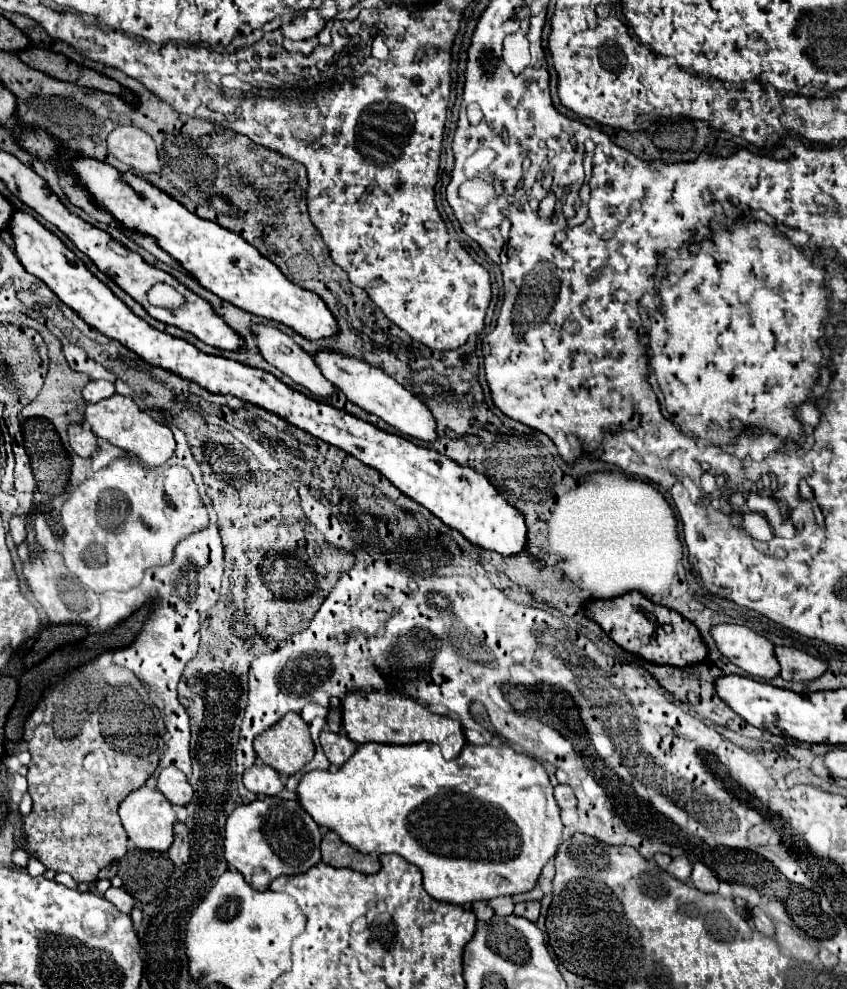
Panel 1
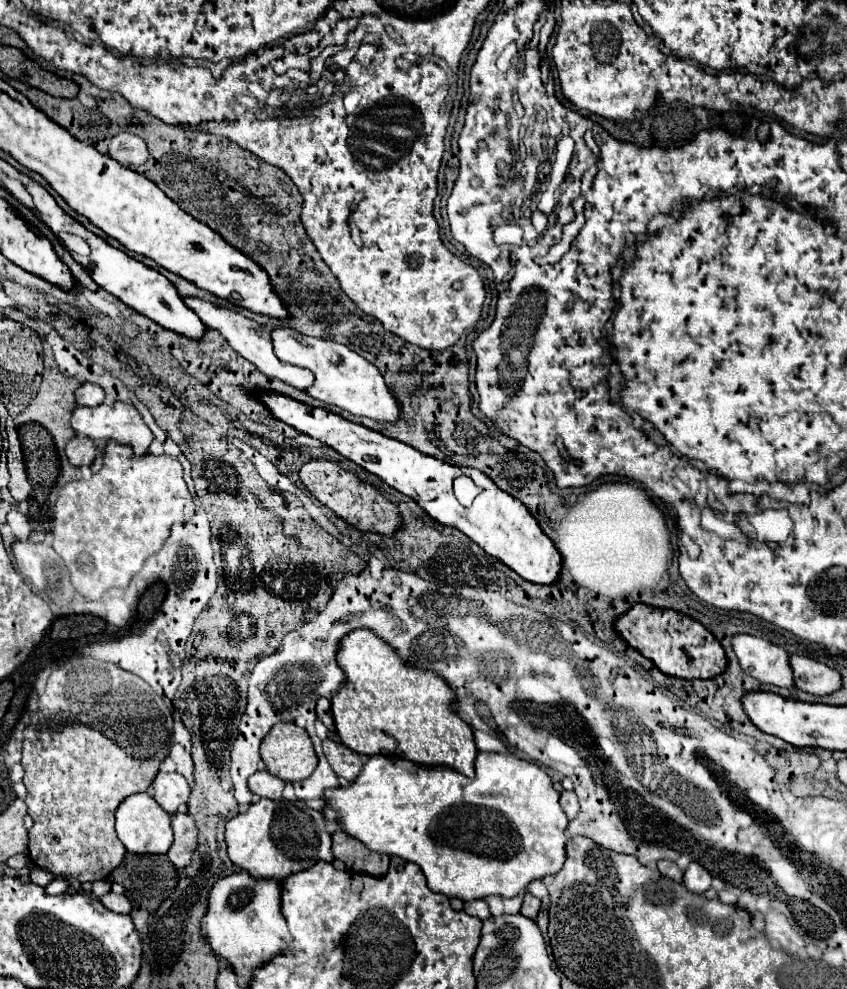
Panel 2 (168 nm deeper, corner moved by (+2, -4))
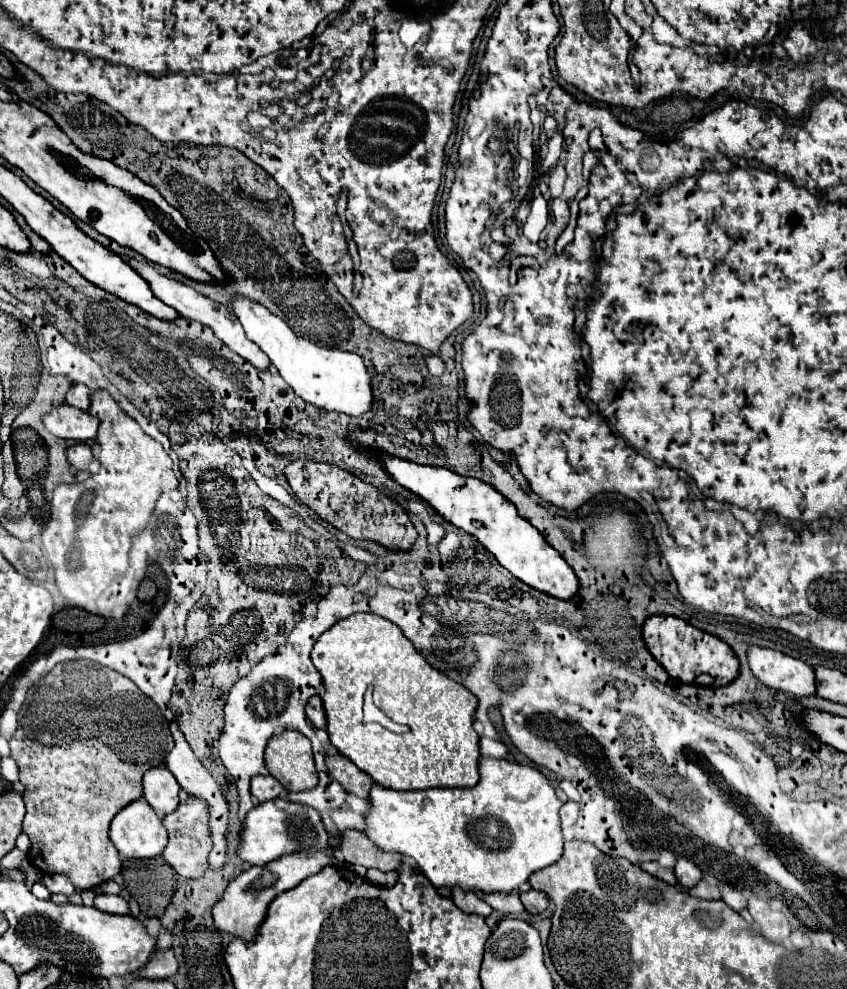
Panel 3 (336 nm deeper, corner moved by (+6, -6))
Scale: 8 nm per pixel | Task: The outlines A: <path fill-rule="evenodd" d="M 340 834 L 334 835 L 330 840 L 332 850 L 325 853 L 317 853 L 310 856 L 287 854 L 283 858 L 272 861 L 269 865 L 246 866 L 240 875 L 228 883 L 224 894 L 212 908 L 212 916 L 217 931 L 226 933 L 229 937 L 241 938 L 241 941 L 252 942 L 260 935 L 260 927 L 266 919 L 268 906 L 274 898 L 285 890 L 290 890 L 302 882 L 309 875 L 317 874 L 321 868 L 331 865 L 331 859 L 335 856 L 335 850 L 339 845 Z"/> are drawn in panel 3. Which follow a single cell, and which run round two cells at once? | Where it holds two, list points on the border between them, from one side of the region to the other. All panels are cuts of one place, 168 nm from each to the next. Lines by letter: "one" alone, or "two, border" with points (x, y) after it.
A: one

